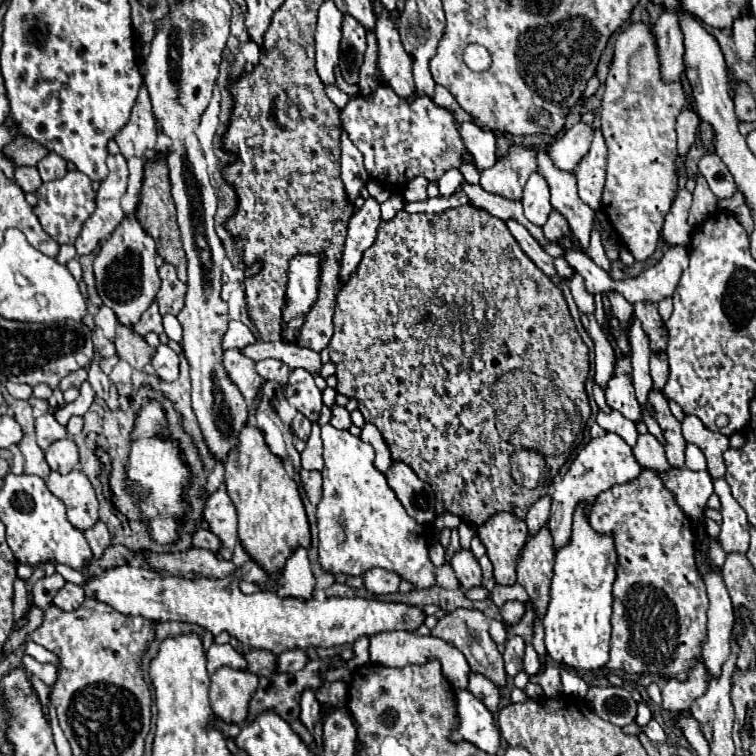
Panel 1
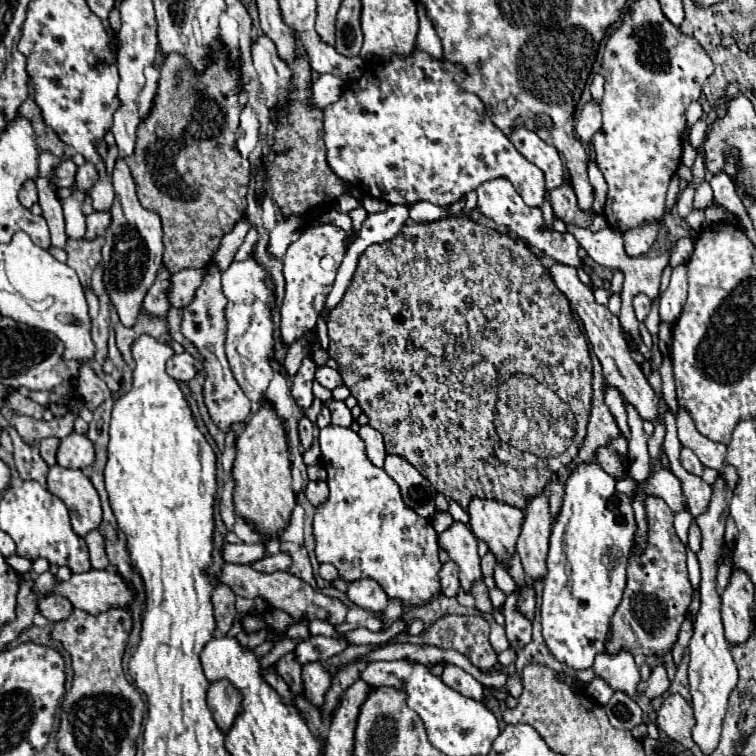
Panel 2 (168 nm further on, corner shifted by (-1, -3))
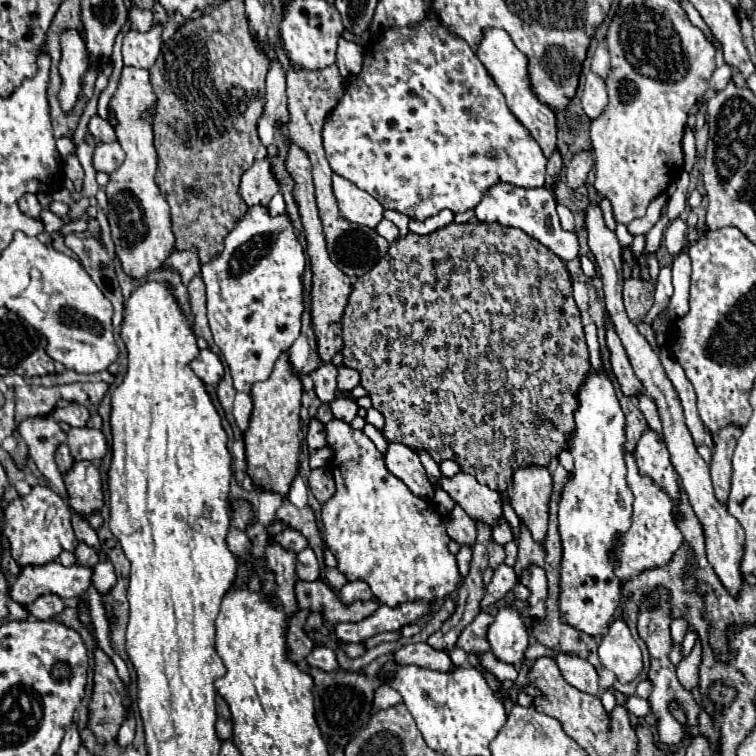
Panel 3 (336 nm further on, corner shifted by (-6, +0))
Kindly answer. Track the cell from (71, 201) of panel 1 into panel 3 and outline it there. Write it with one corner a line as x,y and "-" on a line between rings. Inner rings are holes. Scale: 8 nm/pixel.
111,142
111,144
97,144
95,152
93,152
93,166
97,172
115,172
117,166
123,162
125,152
121,150
119,142

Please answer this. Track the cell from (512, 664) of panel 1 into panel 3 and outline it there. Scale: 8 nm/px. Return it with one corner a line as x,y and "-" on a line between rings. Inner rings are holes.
521,526
521,538
519,538
519,556
517,556
517,562
513,566
517,578
523,576
523,566
543,566
545,562
545,548
539,546
529,530
525,526

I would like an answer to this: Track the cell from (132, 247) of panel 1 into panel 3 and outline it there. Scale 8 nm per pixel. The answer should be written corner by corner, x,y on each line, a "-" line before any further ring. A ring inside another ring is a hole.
125,66
119,78
117,92
111,98
109,108
115,110
119,124
115,126
117,140
125,150
123,164
111,174
109,184
105,186
109,208
107,220
111,226
111,238
115,242
115,252
121,262
121,268
131,278
145,278
149,272
161,268
163,260
173,252
173,232
169,218
169,204
161,196
157,184
153,182
157,168
157,154
153,148
151,118
149,106
153,106
155,94
151,90
149,70

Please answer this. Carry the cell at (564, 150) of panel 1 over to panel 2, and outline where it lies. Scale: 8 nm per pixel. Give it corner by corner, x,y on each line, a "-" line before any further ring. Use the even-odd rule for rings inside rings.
592,99
584,103
580,111
580,139
590,141
590,137
600,129
602,125
602,107

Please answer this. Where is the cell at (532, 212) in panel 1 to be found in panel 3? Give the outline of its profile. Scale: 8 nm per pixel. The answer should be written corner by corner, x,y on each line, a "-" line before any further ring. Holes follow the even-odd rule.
425,18
421,24
417,24
413,28
389,28
379,38
371,40
367,44
367,50
365,50
363,70
357,76
349,78
347,90
345,90
343,98
339,100
339,106
335,106
335,110
331,110
329,114
331,114
331,118
325,118
325,122
323,122
323,148
325,148
327,162
329,162
331,170
335,174
351,180
359,188
367,190
385,208
399,210
399,212
407,214
409,218
423,220
427,216
437,214
443,208
449,208
451,212
465,212
469,208
475,208
479,204
483,192
487,188
491,188
493,184
499,184
499,182
509,182
509,184
515,184
515,186
521,186
521,188
545,186
547,158
543,156
539,144
529,136
529,132
511,114
501,90
495,86
493,78
487,74
485,66
473,54
469,44
461,38
455,38
443,24
439,24
435,20

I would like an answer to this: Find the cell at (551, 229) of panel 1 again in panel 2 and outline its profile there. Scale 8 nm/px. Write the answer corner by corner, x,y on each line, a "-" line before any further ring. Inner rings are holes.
564,181
560,187
550,191
550,203
552,203
554,215
558,219
562,219
564,223
574,223
574,225
586,223
586,213
582,213
582,209
578,209
574,189
568,181

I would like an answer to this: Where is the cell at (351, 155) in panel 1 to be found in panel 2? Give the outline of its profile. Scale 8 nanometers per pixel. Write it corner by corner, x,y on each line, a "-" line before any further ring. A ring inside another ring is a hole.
318,225
304,231
304,235
292,243
284,255
284,277
286,277
286,295
282,303
282,339
294,343
298,333
314,329
320,309
326,303
326,297
334,285
334,277
344,259
344,241
346,233
334,225

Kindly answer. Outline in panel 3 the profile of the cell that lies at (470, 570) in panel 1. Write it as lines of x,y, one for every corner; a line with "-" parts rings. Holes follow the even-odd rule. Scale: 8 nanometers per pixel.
455,506
447,518
447,534
459,546
475,546
475,522
461,506

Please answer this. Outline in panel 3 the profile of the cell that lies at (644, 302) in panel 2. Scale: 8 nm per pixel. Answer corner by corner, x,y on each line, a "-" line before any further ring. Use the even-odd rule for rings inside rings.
637,278
625,280
623,304
625,304
625,312
629,314
629,320
633,324
643,322
643,318
647,316
647,312
653,306
653,294
655,294
653,282
643,282
643,280
637,280

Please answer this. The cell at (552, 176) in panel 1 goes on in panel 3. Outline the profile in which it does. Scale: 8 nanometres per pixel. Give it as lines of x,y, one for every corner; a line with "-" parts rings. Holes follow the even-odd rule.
485,30
485,36
481,40
479,52
477,52
479,60
483,62
483,66
487,68
487,72
493,76
495,84
499,86
499,90
503,92
509,110
513,112
513,116
523,124
525,130
529,130
531,138
535,138
535,142
539,144
539,148
543,150
543,154
547,158
551,158
557,152
557,130
555,130
555,114
541,104
535,94
531,92
529,86
529,78
527,78
527,58
525,54
521,54
517,50
517,46
511,42
509,34
505,30

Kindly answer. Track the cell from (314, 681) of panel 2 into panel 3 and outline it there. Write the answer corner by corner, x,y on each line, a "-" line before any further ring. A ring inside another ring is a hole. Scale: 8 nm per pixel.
315,646
313,652
307,656
307,664
315,666
315,668
321,668
325,672
339,670
339,664
335,660
335,652
327,646

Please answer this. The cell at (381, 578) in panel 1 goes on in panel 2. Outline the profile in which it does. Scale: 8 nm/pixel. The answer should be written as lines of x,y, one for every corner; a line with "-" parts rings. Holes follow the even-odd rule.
374,579
352,581
348,585
346,595
354,605
370,609
370,611
384,611
388,605
386,593
382,593
382,587

